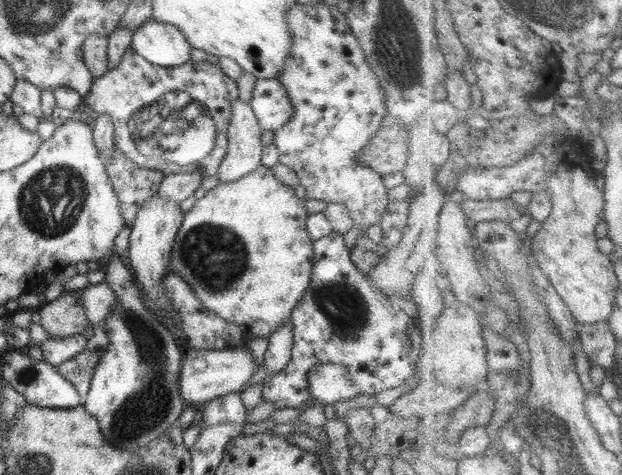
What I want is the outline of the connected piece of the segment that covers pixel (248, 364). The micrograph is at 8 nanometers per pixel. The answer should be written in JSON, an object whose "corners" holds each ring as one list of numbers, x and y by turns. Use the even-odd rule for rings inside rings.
{"corners":[[246,346,225,350,185,348,179,371,179,392,186,405,206,404,212,399,241,392,249,383,251,376,259,369]]}

